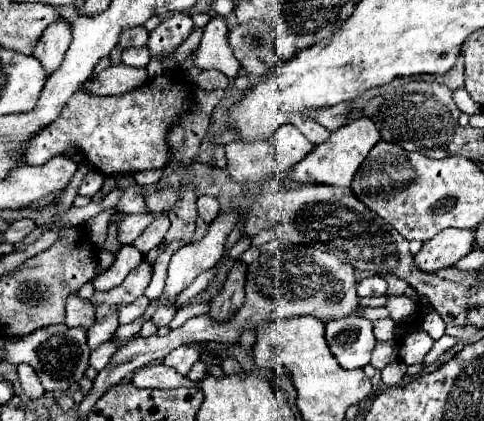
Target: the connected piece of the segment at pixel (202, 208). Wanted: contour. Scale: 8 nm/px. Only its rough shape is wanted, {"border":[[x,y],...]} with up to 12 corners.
{"border":[[200,196],[198,216],[206,224],[220,214],[216,198]]}

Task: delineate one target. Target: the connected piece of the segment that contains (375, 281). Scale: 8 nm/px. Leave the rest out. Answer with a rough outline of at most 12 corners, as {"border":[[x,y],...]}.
{"border":[[368,276],[358,282],[358,296],[384,296],[384,276]]}

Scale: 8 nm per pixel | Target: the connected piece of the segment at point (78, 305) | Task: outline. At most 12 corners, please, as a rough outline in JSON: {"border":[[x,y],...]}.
{"border":[[78,292],[66,298],[64,324],[90,330],[96,322],[92,302]]}

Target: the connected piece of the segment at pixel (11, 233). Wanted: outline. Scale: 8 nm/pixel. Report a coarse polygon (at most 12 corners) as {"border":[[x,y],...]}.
{"border":[[18,220],[4,232],[4,242],[16,244],[36,228],[32,220]]}

